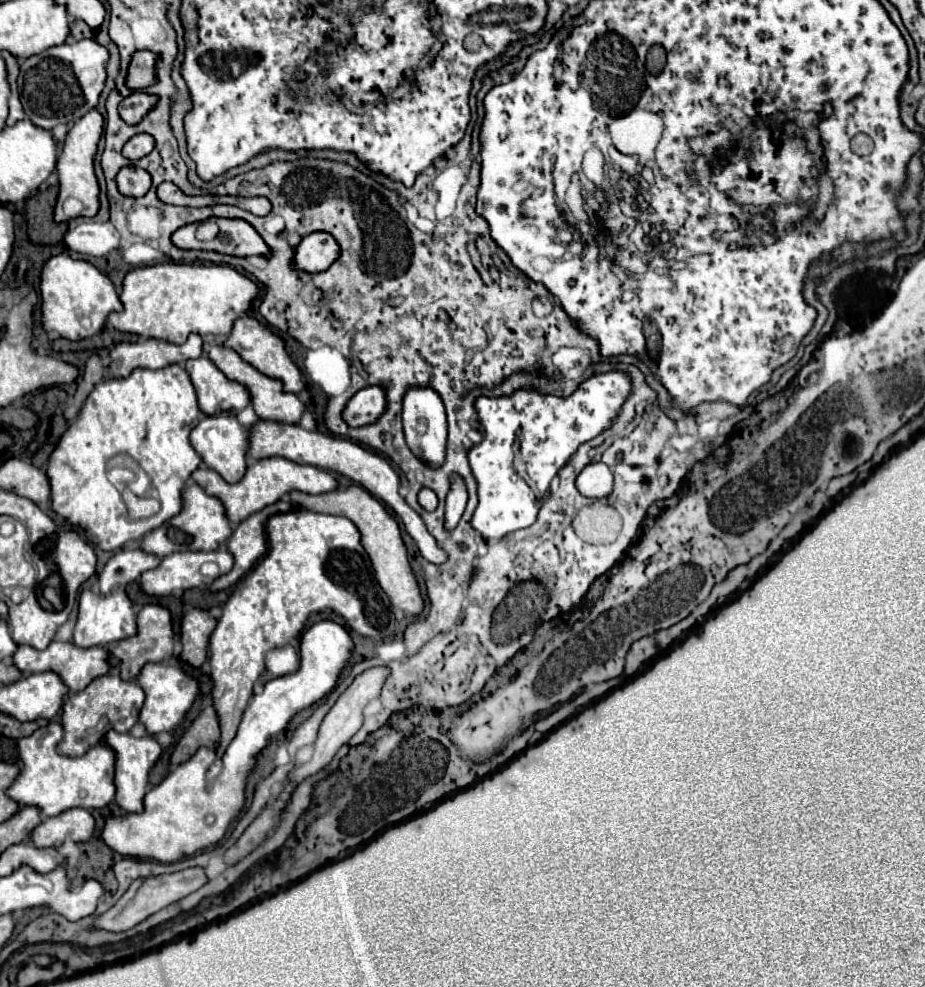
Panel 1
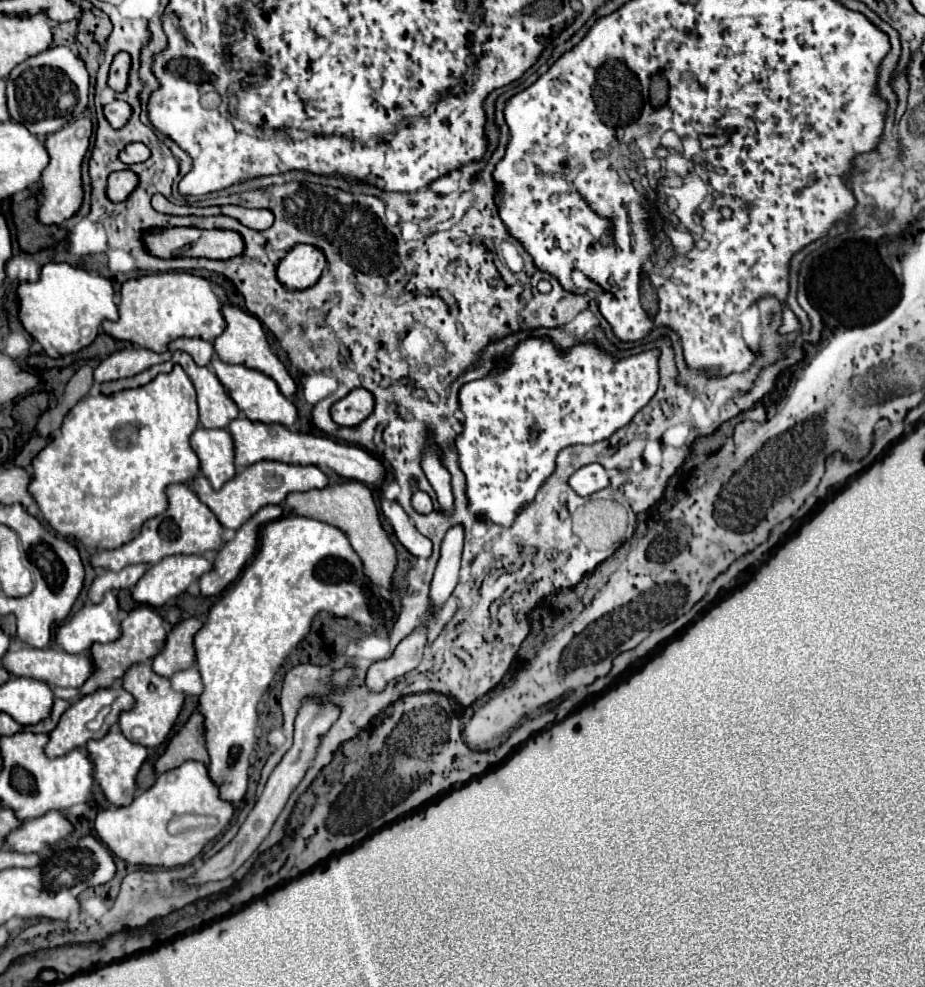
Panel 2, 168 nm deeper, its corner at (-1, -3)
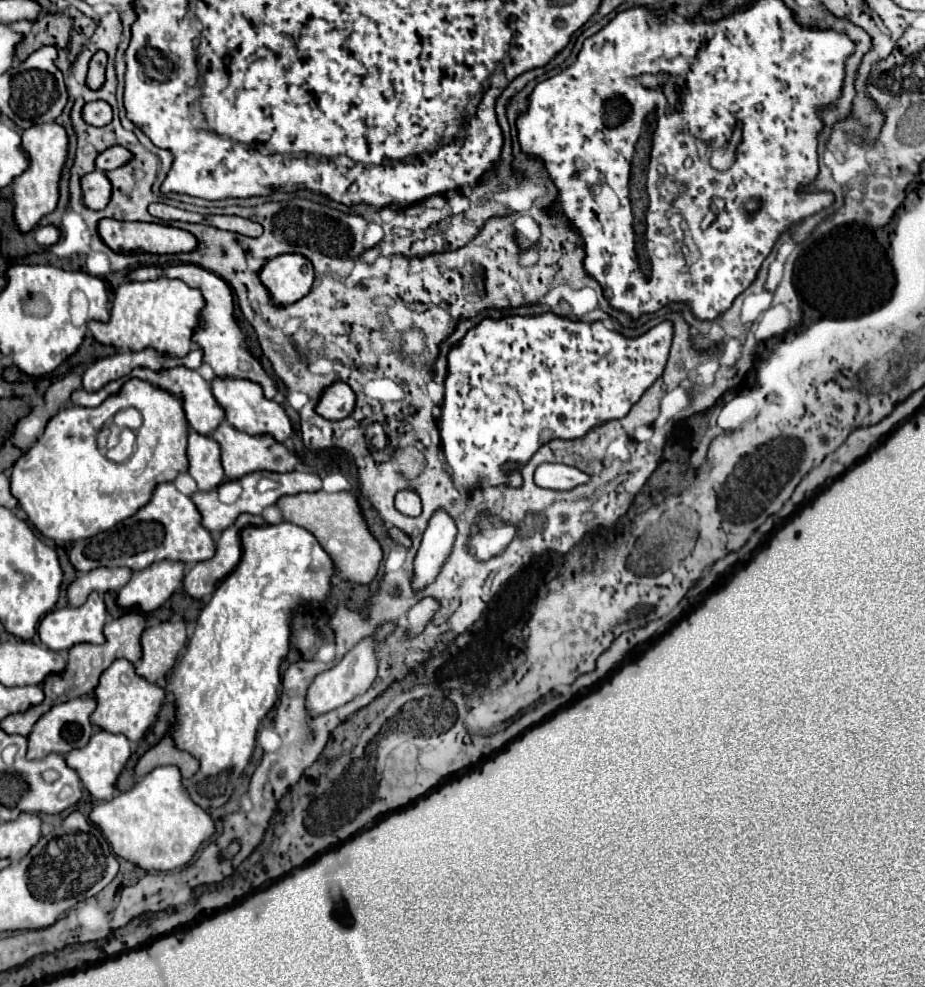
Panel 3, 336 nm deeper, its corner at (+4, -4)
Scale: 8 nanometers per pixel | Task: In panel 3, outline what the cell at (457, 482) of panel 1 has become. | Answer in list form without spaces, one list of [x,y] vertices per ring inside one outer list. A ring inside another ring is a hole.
[[[423,597],[409,609],[407,619],[405,619],[405,631],[407,631],[409,639],[413,639],[413,637],[421,635],[421,631],[425,631],[425,627],[433,619],[433,615],[437,613],[437,607],[439,607],[437,599]]]

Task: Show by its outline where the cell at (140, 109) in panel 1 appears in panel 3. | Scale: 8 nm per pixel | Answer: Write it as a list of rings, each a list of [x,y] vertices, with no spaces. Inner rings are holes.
[[[91,101],[83,107],[83,119],[89,123],[89,125],[95,125],[95,127],[105,127],[111,123],[113,119],[113,109],[109,103],[105,101]]]

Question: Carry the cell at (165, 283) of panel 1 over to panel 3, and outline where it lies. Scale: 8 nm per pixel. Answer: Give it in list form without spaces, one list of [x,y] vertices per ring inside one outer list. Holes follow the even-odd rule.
[[[149,279],[121,283],[115,293],[115,309],[111,309],[109,323],[89,321],[89,331],[103,345],[127,347],[131,351],[143,351],[153,347],[157,351],[183,357],[191,351],[193,335],[201,329],[201,311],[205,299],[201,291],[189,287],[179,279]]]

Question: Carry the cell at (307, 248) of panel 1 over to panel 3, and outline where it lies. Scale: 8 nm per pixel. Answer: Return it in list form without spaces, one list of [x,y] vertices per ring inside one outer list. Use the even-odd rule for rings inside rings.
[[[285,253],[269,259],[259,277],[279,305],[289,305],[309,293],[315,271],[303,255]]]

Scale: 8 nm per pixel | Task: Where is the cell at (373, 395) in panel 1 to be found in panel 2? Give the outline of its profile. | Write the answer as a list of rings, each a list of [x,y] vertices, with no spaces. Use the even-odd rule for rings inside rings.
[[[354,388],[348,396],[332,404],[332,420],[340,426],[358,426],[374,410],[374,398],[366,388]]]

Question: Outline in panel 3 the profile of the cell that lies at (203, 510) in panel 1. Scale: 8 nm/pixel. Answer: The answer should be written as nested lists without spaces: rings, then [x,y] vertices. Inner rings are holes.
[[[161,483],[155,487],[151,501],[141,507],[133,517],[117,523],[113,529],[95,535],[91,541],[83,539],[73,545],[69,559],[77,571],[91,571],[95,567],[129,567],[139,571],[149,563],[171,559],[183,563],[197,563],[211,559],[215,553],[215,541],[211,533],[201,525],[201,513],[195,503],[179,493],[173,483]]]

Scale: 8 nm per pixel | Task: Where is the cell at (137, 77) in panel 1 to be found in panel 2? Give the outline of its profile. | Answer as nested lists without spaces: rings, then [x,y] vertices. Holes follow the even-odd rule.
[[[118,52],[110,64],[108,72],[108,86],[114,92],[122,92],[128,84],[128,70],[130,70],[130,56],[126,52]]]

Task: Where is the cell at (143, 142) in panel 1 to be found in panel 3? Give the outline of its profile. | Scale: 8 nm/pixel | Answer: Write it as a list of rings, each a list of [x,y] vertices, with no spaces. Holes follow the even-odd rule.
[[[115,145],[115,147],[105,149],[105,151],[97,157],[95,165],[97,165],[97,169],[101,169],[101,171],[111,171],[111,169],[117,169],[117,167],[125,165],[129,159],[133,159],[133,153],[131,153],[129,149],[125,149],[125,147],[121,147],[121,145]]]

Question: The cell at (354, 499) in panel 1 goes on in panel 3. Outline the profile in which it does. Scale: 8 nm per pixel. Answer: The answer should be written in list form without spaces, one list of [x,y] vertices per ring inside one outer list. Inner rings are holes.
[[[321,489],[313,493],[285,495],[277,501],[277,507],[283,511],[285,521],[305,527],[319,539],[323,549],[333,557],[337,573],[343,579],[351,583],[363,583],[363,585],[375,579],[383,559],[383,549],[377,543],[377,539],[371,535],[355,493],[351,491],[327,493]]]

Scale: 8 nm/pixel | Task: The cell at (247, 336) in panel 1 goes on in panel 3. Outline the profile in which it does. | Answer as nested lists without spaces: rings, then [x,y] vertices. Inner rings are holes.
[[[175,265],[175,267],[167,267],[167,269],[161,269],[161,267],[139,267],[135,269],[129,277],[133,281],[147,281],[147,279],[157,279],[157,277],[171,277],[171,279],[181,279],[185,281],[189,287],[195,287],[203,293],[207,305],[201,313],[203,317],[203,323],[201,323],[201,329],[193,335],[193,341],[203,349],[203,361],[209,363],[215,371],[217,377],[239,377],[239,379],[251,379],[255,383],[259,383],[265,391],[265,397],[267,399],[275,399],[277,395],[277,385],[275,381],[265,373],[263,365],[253,357],[253,353],[249,351],[249,345],[247,345],[247,335],[241,331],[237,319],[235,319],[235,307],[233,307],[233,293],[229,289],[229,285],[213,275],[211,271],[205,271],[203,267],[181,267],[181,265]]]

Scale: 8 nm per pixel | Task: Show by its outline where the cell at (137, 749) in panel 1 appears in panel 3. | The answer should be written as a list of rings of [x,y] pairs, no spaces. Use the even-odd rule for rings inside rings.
[[[97,731],[91,739],[89,739],[89,743],[85,745],[85,747],[81,747],[81,749],[73,749],[71,753],[67,753],[67,765],[69,767],[73,767],[77,773],[79,773],[79,777],[81,777],[81,781],[85,783],[85,787],[87,787],[87,791],[97,799],[97,801],[109,801],[111,797],[113,797],[113,793],[115,793],[115,781],[117,781],[117,777],[121,775],[121,771],[123,771],[123,767],[125,767],[125,763],[129,761],[129,757],[131,757],[131,743],[127,741],[127,737],[125,735],[113,735],[113,733],[109,733],[109,731]]]

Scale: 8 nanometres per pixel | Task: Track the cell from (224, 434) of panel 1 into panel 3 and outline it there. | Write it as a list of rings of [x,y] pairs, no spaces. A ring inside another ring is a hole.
[[[191,431],[187,459],[189,475],[197,481],[199,491],[211,491],[223,483],[225,473],[221,467],[221,449],[213,437]]]

